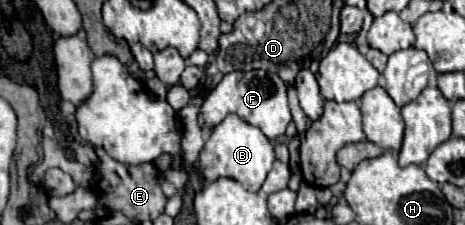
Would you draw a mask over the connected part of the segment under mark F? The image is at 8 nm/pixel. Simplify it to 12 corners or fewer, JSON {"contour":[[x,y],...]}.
{"contour":[[232,71],[208,93],[198,123],[226,115],[270,141],[292,121],[286,83],[268,71]]}

